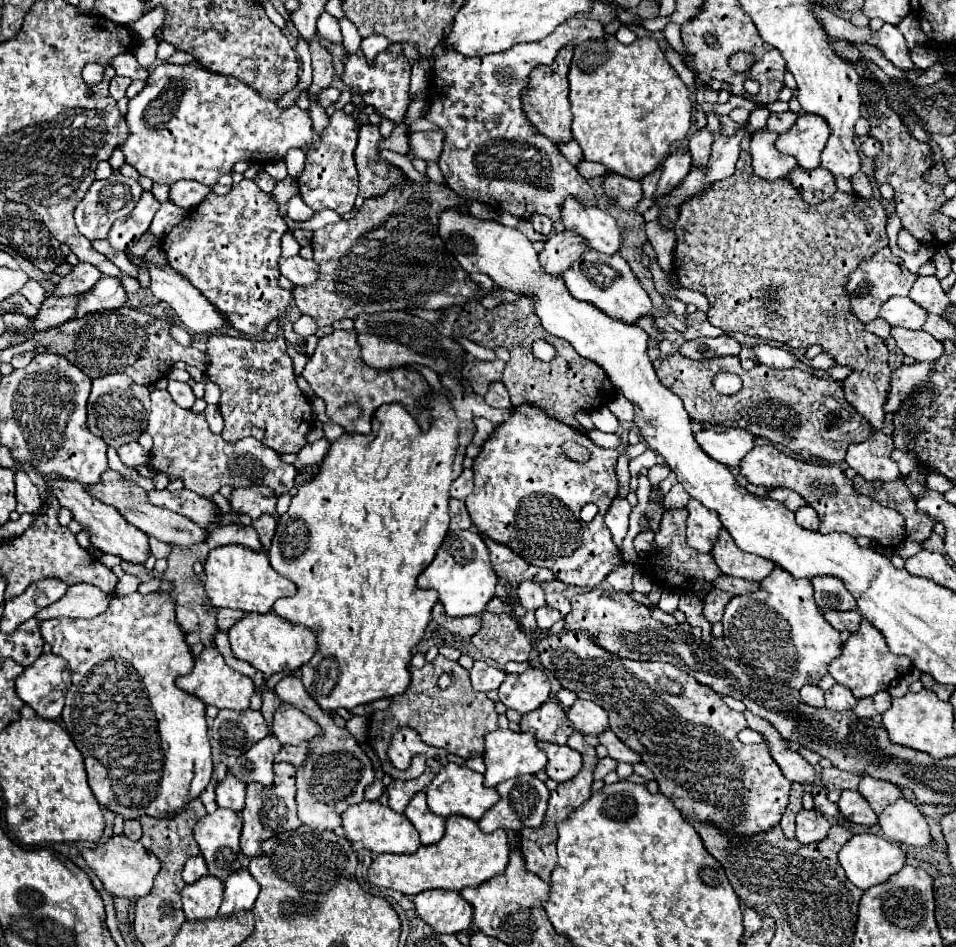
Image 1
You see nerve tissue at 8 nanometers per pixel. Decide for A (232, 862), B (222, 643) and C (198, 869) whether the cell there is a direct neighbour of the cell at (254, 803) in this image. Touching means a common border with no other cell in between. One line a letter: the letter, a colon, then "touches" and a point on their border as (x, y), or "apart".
A: touches (240, 838)
B: apart
C: apart

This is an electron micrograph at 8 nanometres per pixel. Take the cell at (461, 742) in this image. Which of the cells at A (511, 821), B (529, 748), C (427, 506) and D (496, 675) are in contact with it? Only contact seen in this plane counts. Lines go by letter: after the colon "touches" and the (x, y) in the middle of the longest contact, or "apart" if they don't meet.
A: apart
B: touches (484, 740)
C: touches (407, 685)
D: touches (471, 684)

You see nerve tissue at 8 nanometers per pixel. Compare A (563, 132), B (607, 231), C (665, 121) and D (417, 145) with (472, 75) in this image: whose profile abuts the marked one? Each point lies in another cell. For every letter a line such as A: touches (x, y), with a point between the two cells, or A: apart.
A: touches (525, 87)
B: touches (578, 199)
C: touches (590, 39)
D: touches (443, 144)

